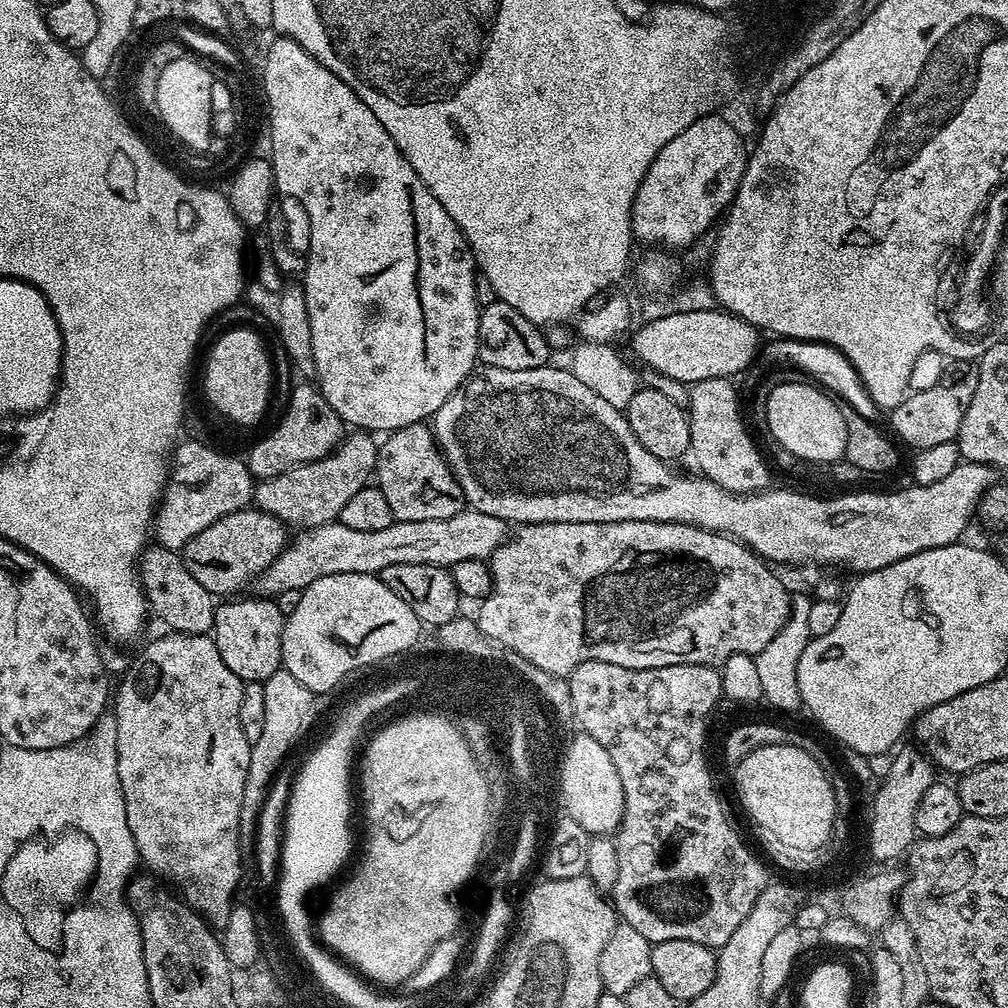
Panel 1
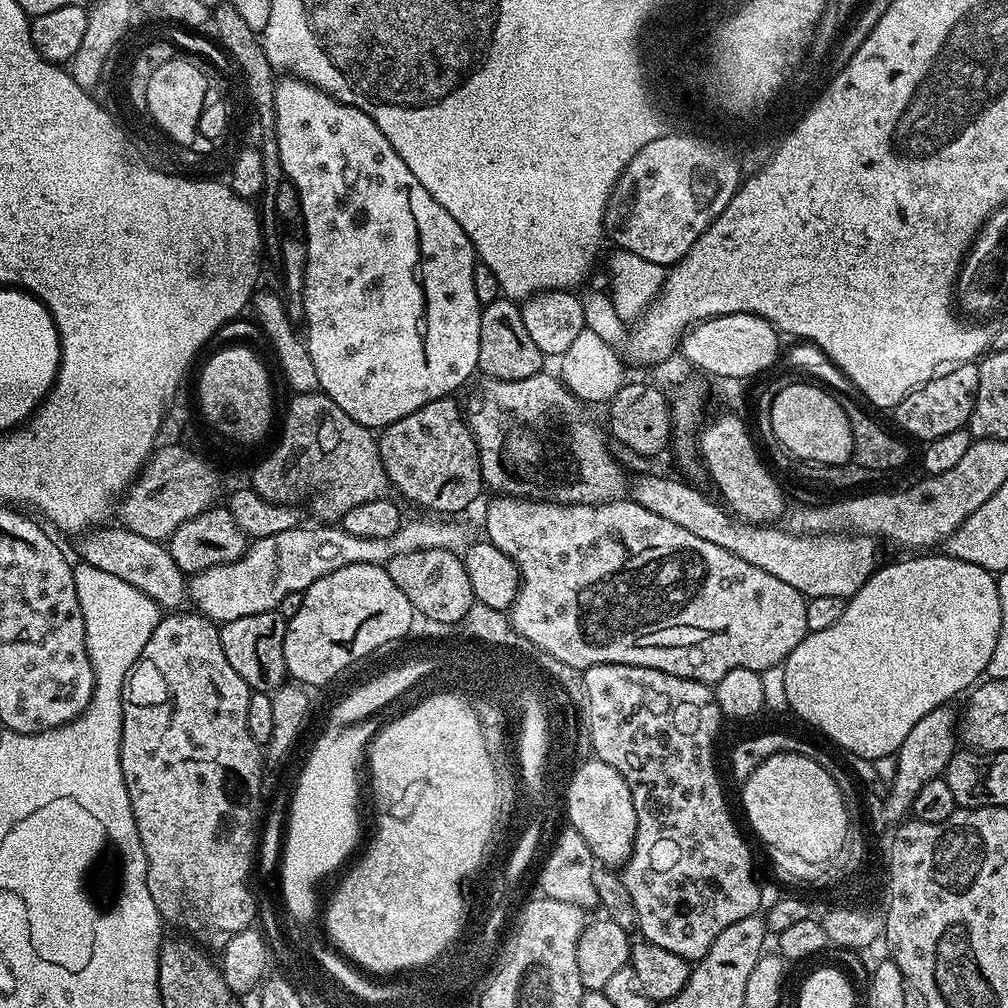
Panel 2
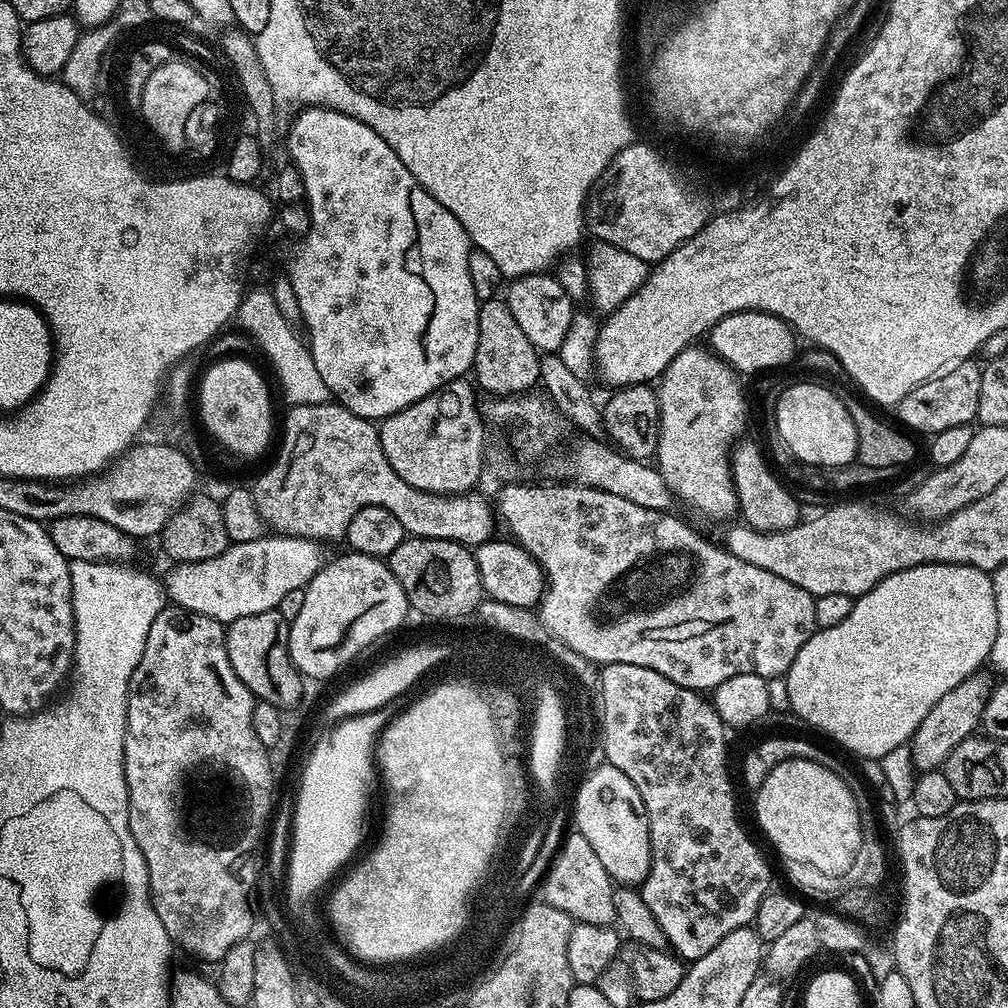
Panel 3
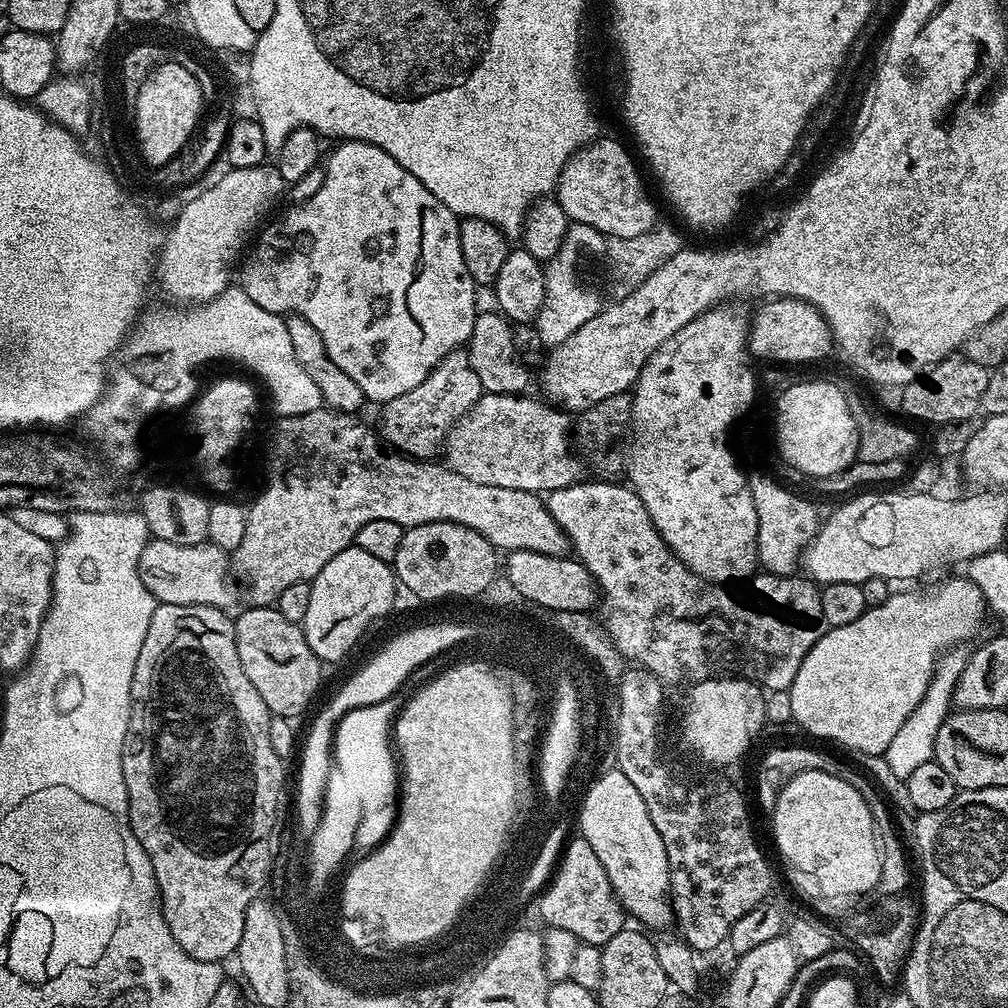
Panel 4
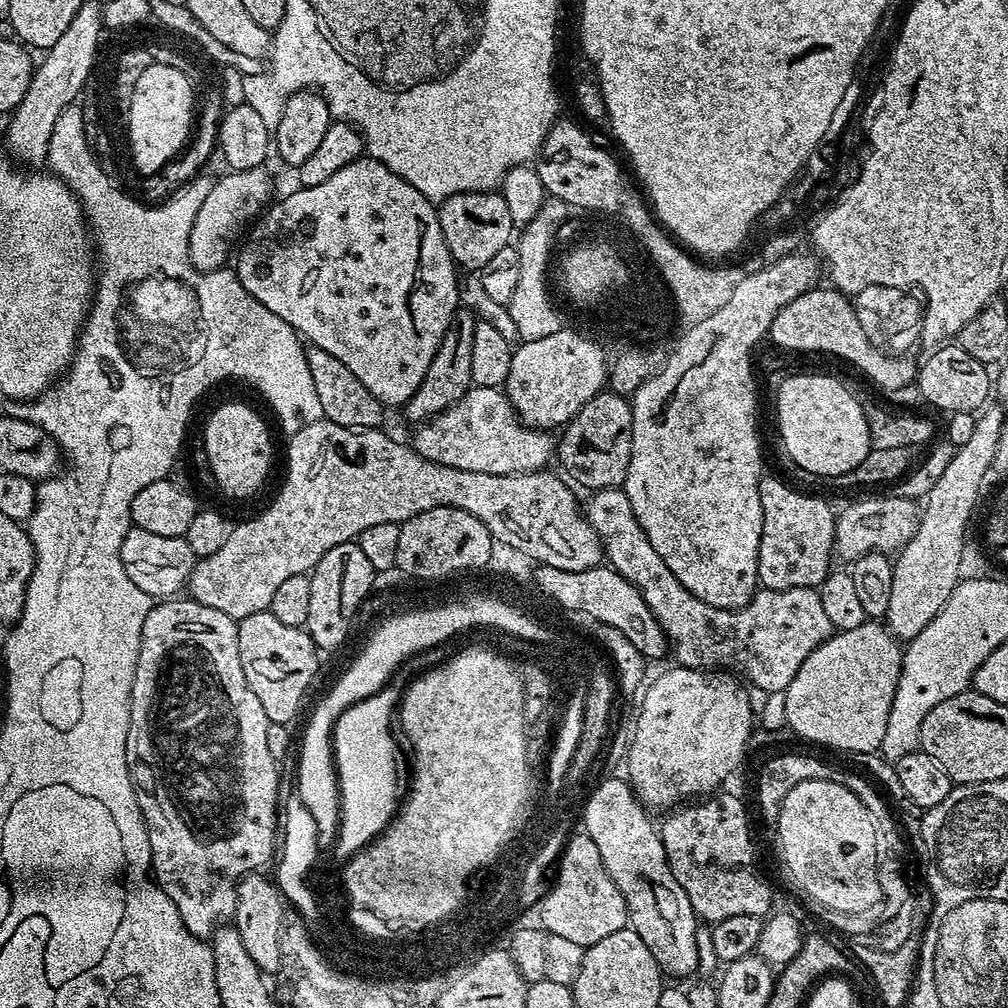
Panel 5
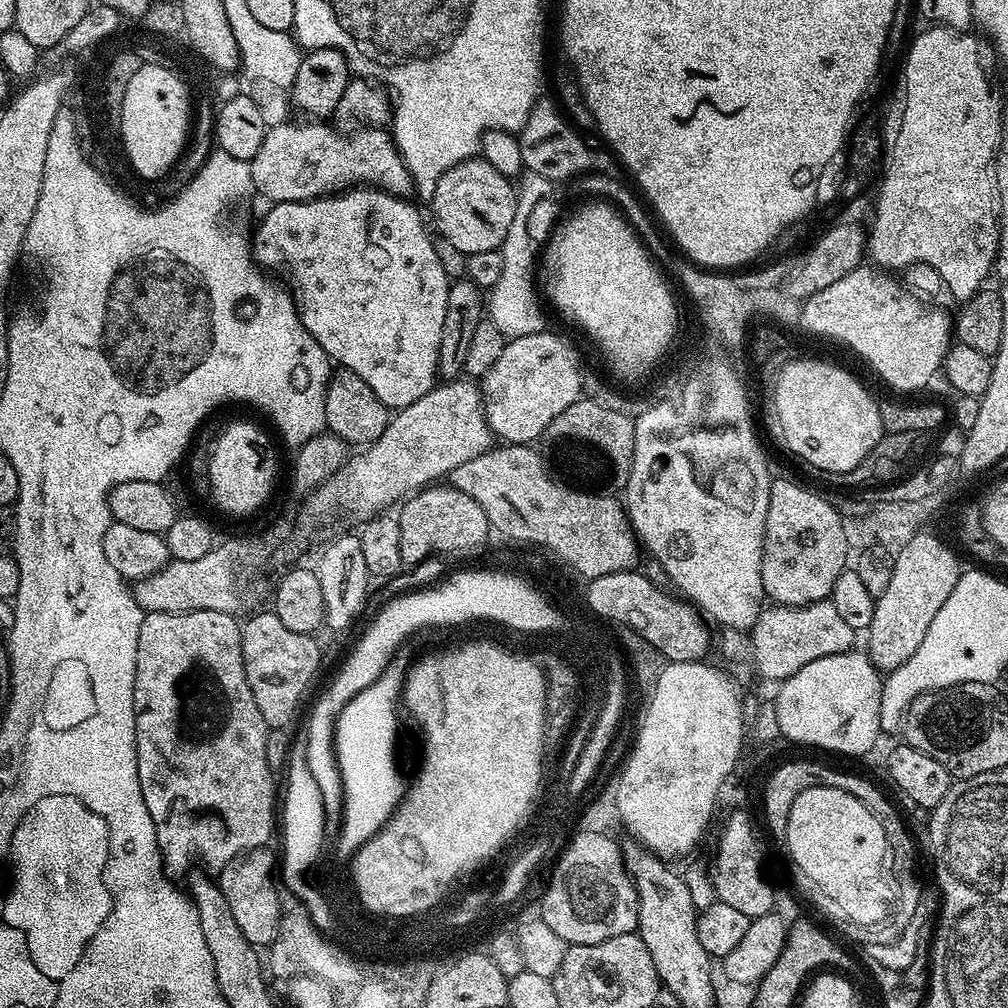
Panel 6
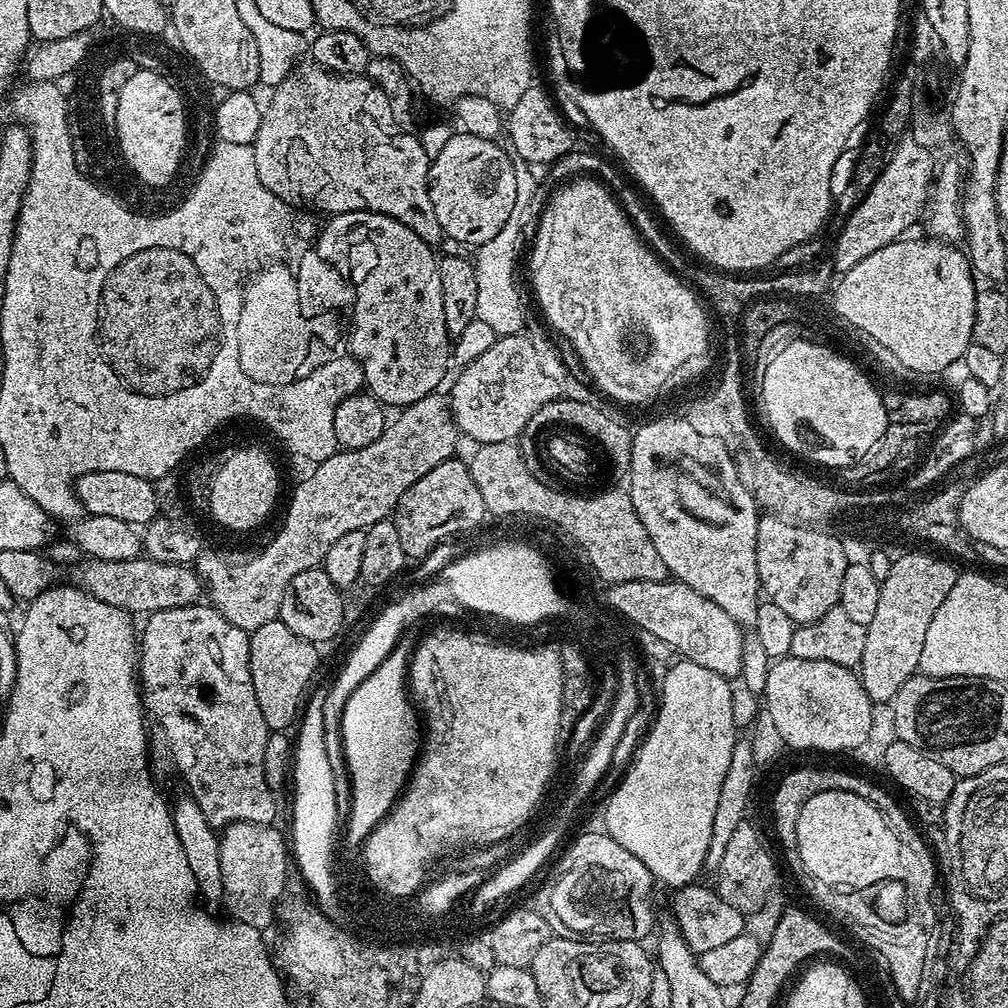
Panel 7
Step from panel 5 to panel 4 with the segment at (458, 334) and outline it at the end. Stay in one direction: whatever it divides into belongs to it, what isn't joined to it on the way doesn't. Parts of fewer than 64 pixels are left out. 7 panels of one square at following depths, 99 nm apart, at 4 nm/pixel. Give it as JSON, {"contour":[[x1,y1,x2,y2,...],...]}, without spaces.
{"contour":[[457,350,446,354,446,358,442,358,442,362,434,370,430,370,430,374,426,374,426,378,422,378,422,382,418,382,414,390,406,390,406,394,383,405,384,413,380,416,381,425,379,424,383,439,409,456,435,457,435,452,445,447,452,429,479,402,481,395,478,374,474,374,470,366,467,351]]}

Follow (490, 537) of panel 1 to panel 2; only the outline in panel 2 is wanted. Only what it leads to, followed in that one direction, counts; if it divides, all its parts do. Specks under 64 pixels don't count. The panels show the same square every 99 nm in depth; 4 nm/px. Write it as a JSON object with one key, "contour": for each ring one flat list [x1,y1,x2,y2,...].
{"contour":[[424,518,428,520,412,520,401,523,398,534,390,538,354,538,343,526,320,526,324,528,307,528,301,526,282,530,282,534,252,540,250,547,244,555,234,562,222,566,210,566,210,570,202,570,195,573,187,581,187,595,191,603,196,604,203,615,213,622,223,622,234,618,246,618,246,614,262,614,276,610,282,598,294,591,304,592,318,578,330,574,334,570,342,570,342,566,354,566,355,564,387,565,390,558,398,554,414,554,414,550,450,550,459,553,468,547,470,537,468,532,460,524,451,524,448,518]]}

